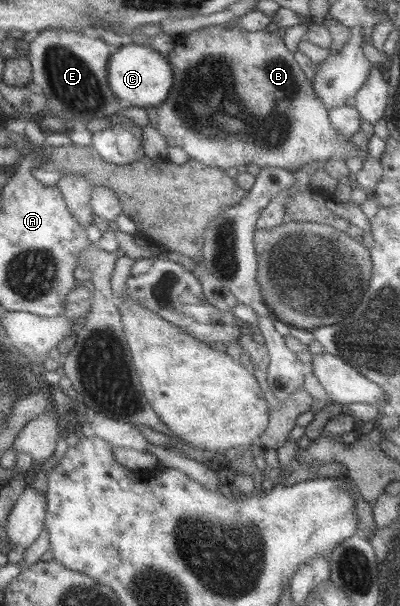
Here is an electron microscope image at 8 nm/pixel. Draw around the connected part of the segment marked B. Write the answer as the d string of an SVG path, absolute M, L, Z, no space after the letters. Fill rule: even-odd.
M234 18L225 24L206 26L197 31L192 31L188 35L182 35L178 41L182 45L174 44L173 50L168 53L167 60L171 63L173 76L175 77L174 85L172 85L168 97L158 106L145 108L149 125L155 127L168 142L168 145L176 145L181 147L192 159L196 159L209 166L222 168L227 170L230 167L238 167L239 165L247 165L255 163L260 168L268 166L278 166L284 169L294 171L301 165L310 163L314 160L328 161L330 158L342 157L344 159L350 157L361 157L366 160L368 156L368 147L365 149L356 149L351 139L345 139L343 135L336 133L331 126L329 118L329 110L324 107L323 101L317 96L311 85L307 75L302 71L300 65L295 60L295 54L290 52L278 33L268 33L266 30L246 31L240 23L240 18Z

